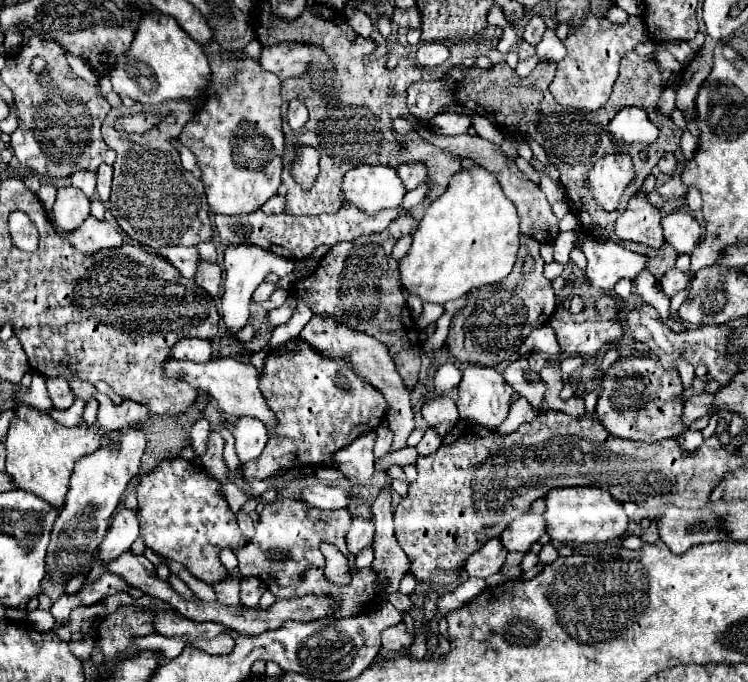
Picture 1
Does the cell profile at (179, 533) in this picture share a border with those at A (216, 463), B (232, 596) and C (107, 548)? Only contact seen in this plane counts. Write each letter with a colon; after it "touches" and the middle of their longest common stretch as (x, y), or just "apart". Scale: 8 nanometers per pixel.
A: touches (211, 476)
B: touches (223, 581)
C: touches (139, 520)

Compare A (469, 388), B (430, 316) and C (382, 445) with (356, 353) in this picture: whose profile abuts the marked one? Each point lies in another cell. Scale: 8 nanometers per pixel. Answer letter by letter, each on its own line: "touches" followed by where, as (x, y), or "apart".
A: apart
B: apart
C: touches (392, 431)

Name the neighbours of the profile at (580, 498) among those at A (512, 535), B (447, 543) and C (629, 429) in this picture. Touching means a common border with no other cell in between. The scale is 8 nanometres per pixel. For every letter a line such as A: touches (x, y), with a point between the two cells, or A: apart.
A: touches (546, 522)
B: touches (588, 485)
C: apart

